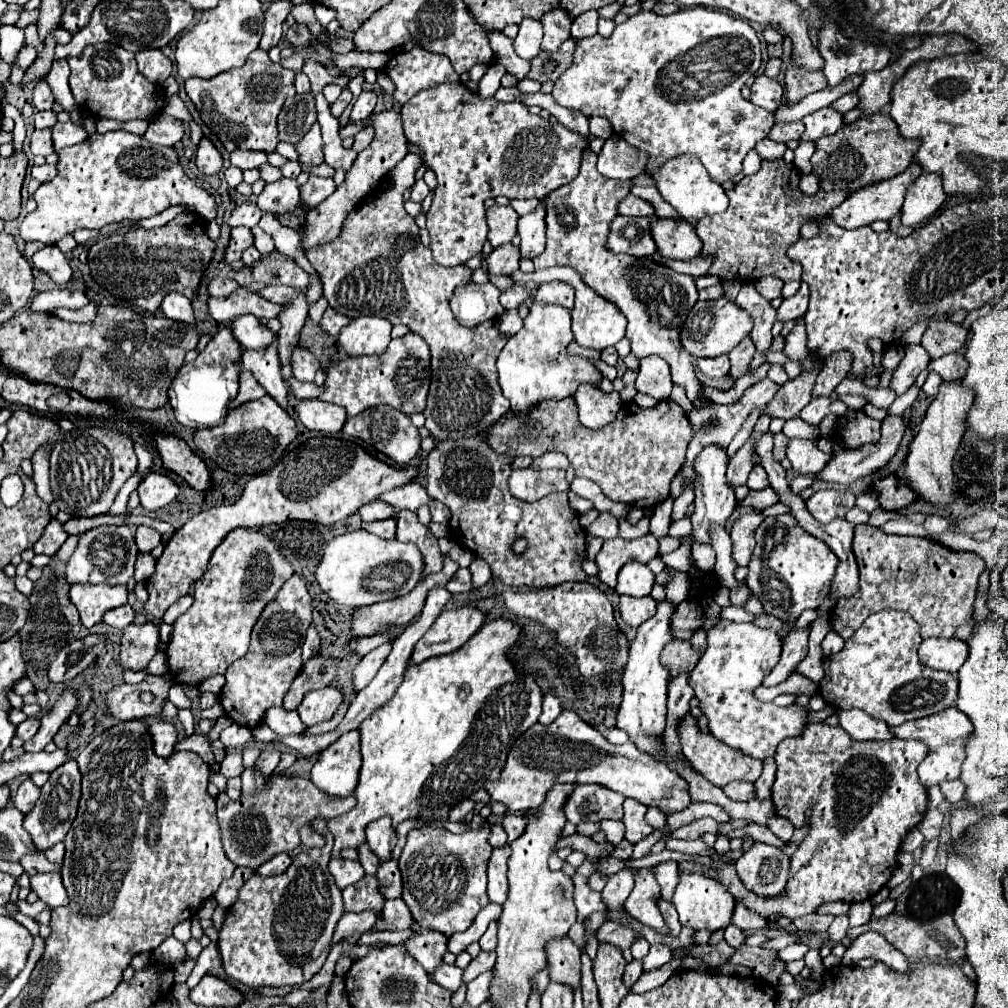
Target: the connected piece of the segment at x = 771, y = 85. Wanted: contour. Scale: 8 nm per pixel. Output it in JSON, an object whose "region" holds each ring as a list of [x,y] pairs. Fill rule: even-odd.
{"region":[[[761,74],[751,86],[751,102],[769,112],[775,112],[783,104],[783,86],[775,78]]]}

